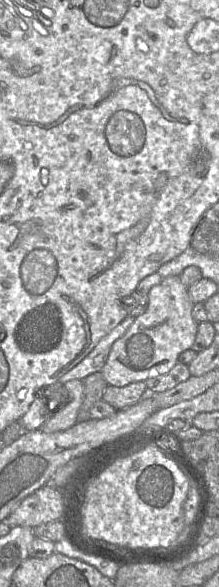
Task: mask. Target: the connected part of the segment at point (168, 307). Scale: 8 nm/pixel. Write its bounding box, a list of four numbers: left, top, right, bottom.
[100,275,198,387]

